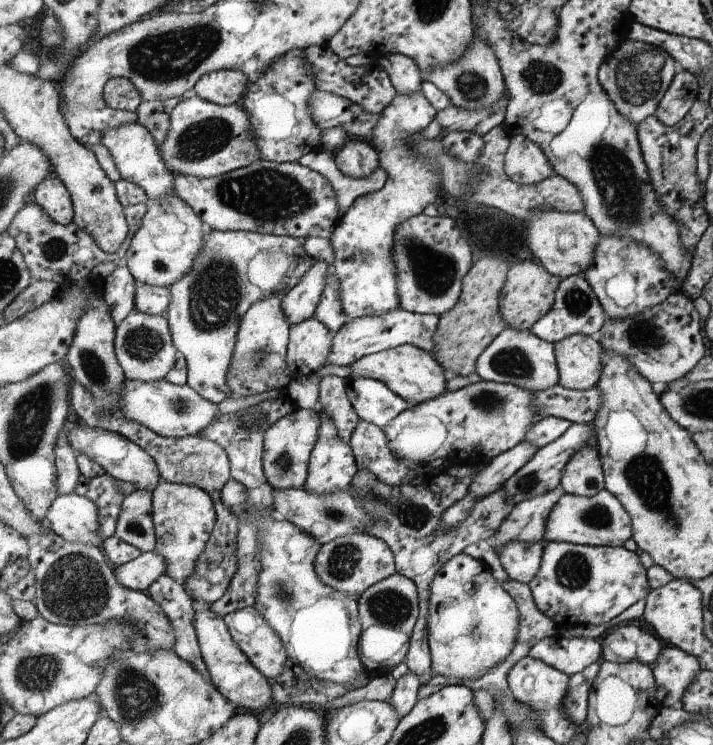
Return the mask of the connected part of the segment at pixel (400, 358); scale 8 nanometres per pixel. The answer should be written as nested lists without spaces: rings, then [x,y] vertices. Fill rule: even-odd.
[[[402,345],[368,355],[349,367],[352,370],[349,379],[368,377],[382,381],[411,405],[430,402],[447,392],[449,379],[447,370],[438,362],[433,353],[426,352],[414,345]]]

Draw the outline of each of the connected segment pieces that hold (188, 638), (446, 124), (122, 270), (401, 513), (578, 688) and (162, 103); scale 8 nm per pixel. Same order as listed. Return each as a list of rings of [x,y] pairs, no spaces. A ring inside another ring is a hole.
[[[169,574],[161,576],[147,591],[149,596],[161,606],[162,612],[166,614],[173,625],[176,635],[175,652],[182,660],[189,661],[198,672],[203,674],[207,681],[211,681],[210,670],[203,659],[202,649],[200,648],[198,633],[196,630],[196,615],[194,598],[187,593],[185,583],[179,582]]]
[[[507,86],[507,98],[504,95],[498,103],[494,103],[492,107],[483,108],[481,111],[471,111],[470,109],[463,109],[450,105],[446,110],[439,111],[436,119],[443,126],[443,129],[454,132],[454,131],[468,131],[471,133],[478,133],[479,135],[487,135],[493,128],[504,125],[506,121],[506,115],[508,114],[509,94]]]
[[[121,265],[105,278],[104,283],[103,298],[109,305],[114,322],[119,326],[136,309],[137,281],[128,266]]]
[[[429,464],[417,466],[416,470],[419,477],[413,480],[410,484],[403,484],[401,486],[391,487],[379,481],[374,473],[359,470],[357,476],[353,480],[353,484],[348,488],[349,492],[354,495],[361,505],[363,505],[369,513],[373,513],[380,518],[380,522],[372,525],[366,532],[380,537],[387,542],[387,545],[394,550],[396,557],[397,571],[402,573],[403,576],[411,578],[418,586],[418,596],[420,597],[420,618],[418,624],[414,629],[414,636],[410,643],[410,652],[406,659],[409,672],[415,674],[421,681],[422,686],[427,685],[435,676],[432,665],[432,651],[430,648],[430,625],[428,618],[430,616],[430,585],[438,574],[438,571],[447,563],[452,560],[456,555],[462,554],[468,547],[473,544],[478,544],[482,541],[493,539],[500,533],[502,525],[508,520],[514,506],[512,506],[512,498],[506,493],[506,489],[502,487],[499,491],[488,495],[481,499],[468,520],[463,522],[463,525],[455,529],[442,528],[442,515],[457,501],[468,496],[470,490],[467,484],[460,482],[460,479],[451,477],[446,474],[444,468],[434,472]]]
[[[604,659],[571,678],[570,692],[564,700],[564,705],[567,715],[577,725],[584,724],[587,721],[591,692],[596,679],[599,677],[603,662]]]
[[[186,96],[174,97],[168,100],[142,101],[137,109],[139,125],[145,129],[161,145],[168,136],[170,119],[173,110],[184,100]]]

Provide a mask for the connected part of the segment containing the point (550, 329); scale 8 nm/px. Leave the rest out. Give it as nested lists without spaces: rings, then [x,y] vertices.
[[[572,275],[562,281],[554,308],[531,328],[531,332],[555,346],[561,340],[577,334],[598,336],[603,324],[606,324],[607,316],[609,314],[604,310],[590,282],[583,275]]]

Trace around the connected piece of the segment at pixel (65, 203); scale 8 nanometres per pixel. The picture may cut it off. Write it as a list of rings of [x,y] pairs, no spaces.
[[[50,175],[36,189],[32,202],[41,206],[54,222],[63,225],[74,223],[76,211],[71,192],[58,176]]]

